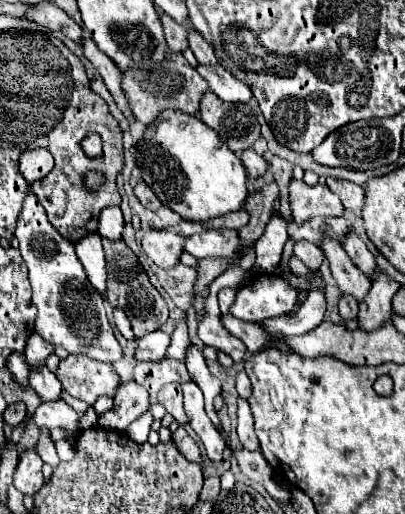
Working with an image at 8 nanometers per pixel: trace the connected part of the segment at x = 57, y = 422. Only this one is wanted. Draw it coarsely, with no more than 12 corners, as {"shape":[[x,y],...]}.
{"shape":[[63,400],[37,406],[39,428],[63,428],[75,446],[79,414]]}

